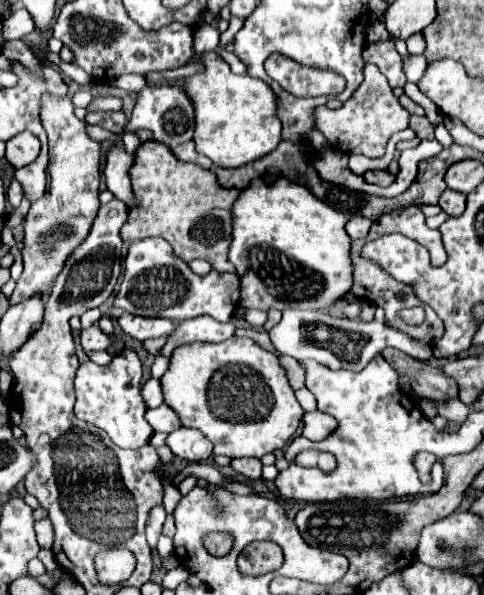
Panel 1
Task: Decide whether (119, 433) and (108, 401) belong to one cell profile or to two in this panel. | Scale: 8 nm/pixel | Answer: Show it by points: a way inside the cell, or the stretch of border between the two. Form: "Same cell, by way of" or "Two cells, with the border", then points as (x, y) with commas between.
Same cell, by way of (121, 424)

